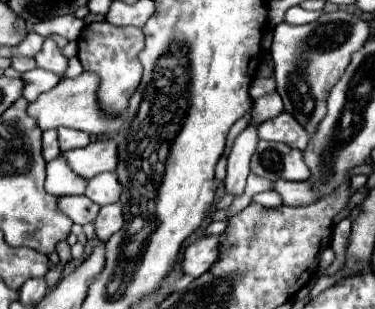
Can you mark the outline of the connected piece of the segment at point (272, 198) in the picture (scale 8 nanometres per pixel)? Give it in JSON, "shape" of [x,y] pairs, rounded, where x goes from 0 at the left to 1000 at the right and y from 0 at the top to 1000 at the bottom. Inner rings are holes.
{"shape":[[[712,615],[712,621],[691,621],[675,634],[680,660],[696,660],[696,667],[712,667],[712,673],[739,673],[749,660],[749,647],[739,647],[739,621],[728,615]]]}

